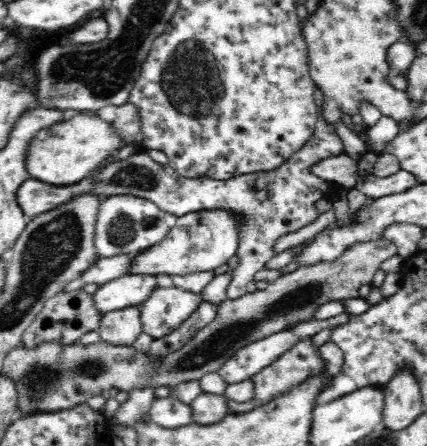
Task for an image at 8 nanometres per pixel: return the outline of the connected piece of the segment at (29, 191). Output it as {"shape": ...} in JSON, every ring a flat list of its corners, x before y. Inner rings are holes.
{"shape":[[317,89,315,99,319,119,313,135,277,169,248,173,225,181,207,177,187,178,180,176,170,165,162,166,153,161,153,158,145,152,134,154,129,151,122,159,108,163,73,185,53,185,31,178,17,190,17,201,25,215,36,216,85,194,93,194,99,199,125,194,145,198,177,218,185,216,186,213,205,209,228,209,232,213,242,213,245,222,241,225,239,233,241,236,237,249,239,266,234,269,233,281,227,293,229,300,238,299,247,295,247,285,254,281,253,275,261,271,265,263,274,257,273,247,277,239,317,219,315,202,318,199,330,199,335,193,343,191,339,185,332,185,309,172,309,167,313,167,315,163,327,157,341,155,344,150,337,132,321,118,321,101,323,101,321,90]]}

